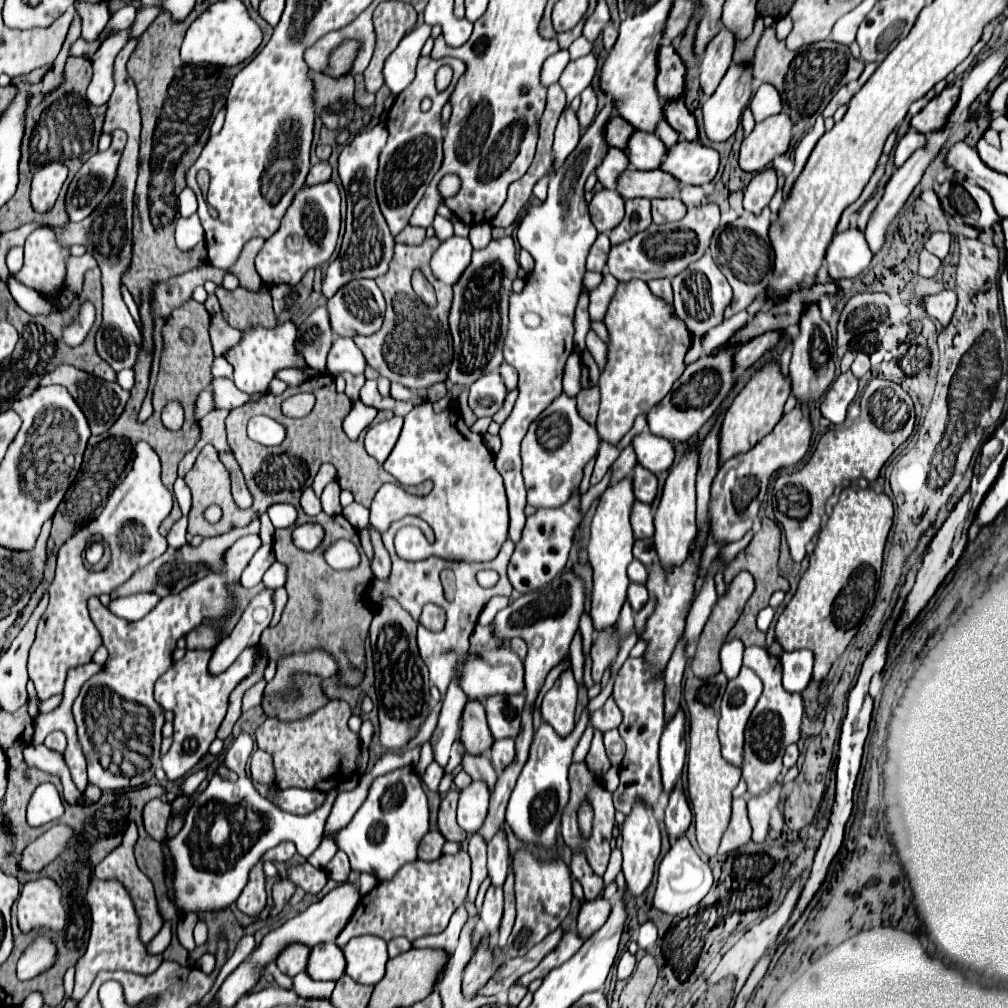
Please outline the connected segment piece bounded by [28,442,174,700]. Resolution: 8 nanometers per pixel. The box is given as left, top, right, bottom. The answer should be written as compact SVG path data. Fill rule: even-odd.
M138 442L134 446L134 466L124 482L114 488L102 514L76 530L76 534L68 538L58 552L58 568L56 578L48 590L50 604L44 614L44 626L38 628L28 658L28 674L36 686L40 700L60 694L64 690L68 670L90 662L94 652L102 646L100 632L96 630L88 612L88 598L110 594L112 590L122 586L136 570L148 566L152 560L166 552L168 540L158 532L158 528L170 514L172 506L174 496L160 482L160 458L146 442ZM92 536L100 536L112 552L108 566L100 572L88 570L82 558L88 546L88 538Z

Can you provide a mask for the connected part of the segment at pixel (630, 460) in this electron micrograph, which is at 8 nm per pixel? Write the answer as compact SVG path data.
M632 446L624 448L624 450L622 450L622 454L616 458L616 462L612 464L612 468L614 468L612 484L614 484L614 482L618 482L620 478L630 476L636 464L638 464L638 460L636 460L636 452L634 452L634 448L632 448Z

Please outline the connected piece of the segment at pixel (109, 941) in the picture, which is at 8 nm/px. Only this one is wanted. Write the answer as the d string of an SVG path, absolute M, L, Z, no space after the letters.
M94 878L84 900L92 914L92 938L88 940L88 952L76 966L76 986L72 994L74 1000L84 998L100 970L128 970L146 976L160 966L162 954L150 954L146 950L146 944L140 940L140 918L136 914L132 896L122 882Z

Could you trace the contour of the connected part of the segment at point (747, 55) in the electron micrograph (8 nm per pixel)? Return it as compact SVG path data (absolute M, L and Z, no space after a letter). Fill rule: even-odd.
M758 16L758 18L754 20L754 30L752 30L752 34L750 34L746 40L736 40L736 48L734 48L734 56L732 56L734 62L752 60L756 42L758 42L758 38L760 38L760 34L762 34L762 28L764 28L764 24L762 24L762 18Z

